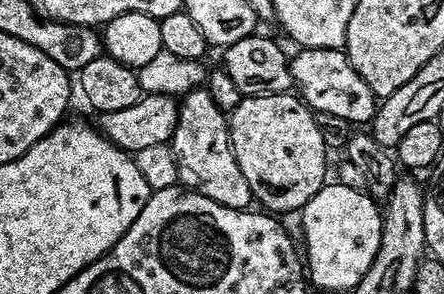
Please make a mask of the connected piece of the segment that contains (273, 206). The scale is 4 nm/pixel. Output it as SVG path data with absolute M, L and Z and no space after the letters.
M296 93L287 94L254 94L242 97L241 102L228 115L229 143L233 146L233 155L239 164L239 172L247 180L254 199L262 202L269 212L293 210L299 212L326 185L325 155L327 149L324 130L316 123L314 111L305 105Z

